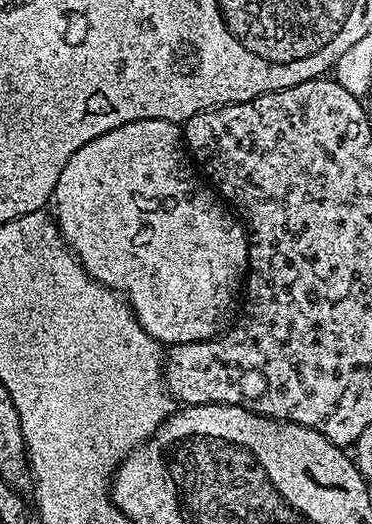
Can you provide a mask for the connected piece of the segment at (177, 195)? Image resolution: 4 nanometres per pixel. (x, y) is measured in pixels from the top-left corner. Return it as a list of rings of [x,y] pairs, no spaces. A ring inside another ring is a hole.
[[[135,120],[131,124],[111,128],[111,132],[103,132],[103,136],[95,136],[91,144],[83,144],[83,148],[79,148],[79,152],[75,152],[71,160],[67,160],[67,168],[63,168],[63,176],[59,176],[59,184],[52,197],[55,206],[57,202],[55,221],[61,227],[62,235],[67,239],[72,253],[81,259],[81,266],[89,273],[89,277],[124,296],[133,307],[141,327],[156,342],[169,346],[177,346],[181,342],[206,342],[212,338],[220,338],[234,325],[235,315],[238,313],[237,297],[240,294],[242,297],[251,261],[249,236],[245,233],[240,217],[218,197],[214,187],[204,177],[193,178],[193,170],[195,171],[195,166],[185,144],[182,127],[178,123],[167,120]]]

